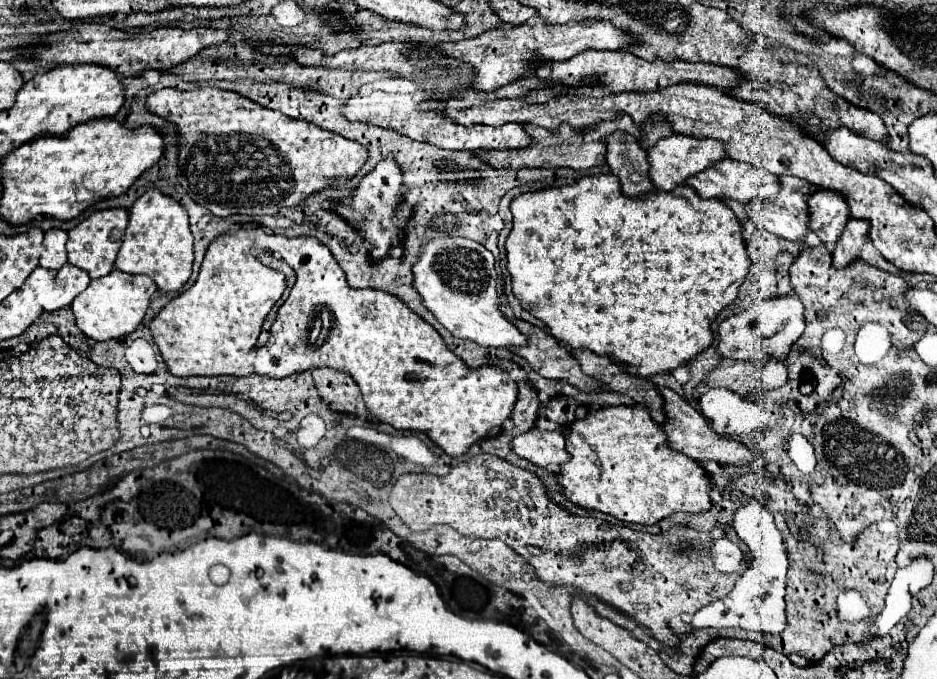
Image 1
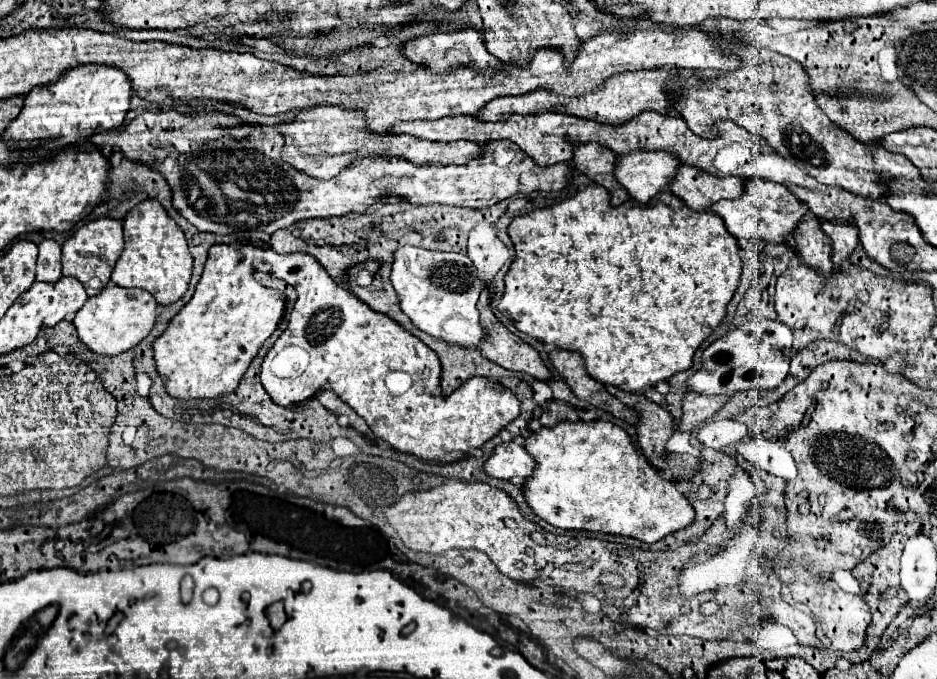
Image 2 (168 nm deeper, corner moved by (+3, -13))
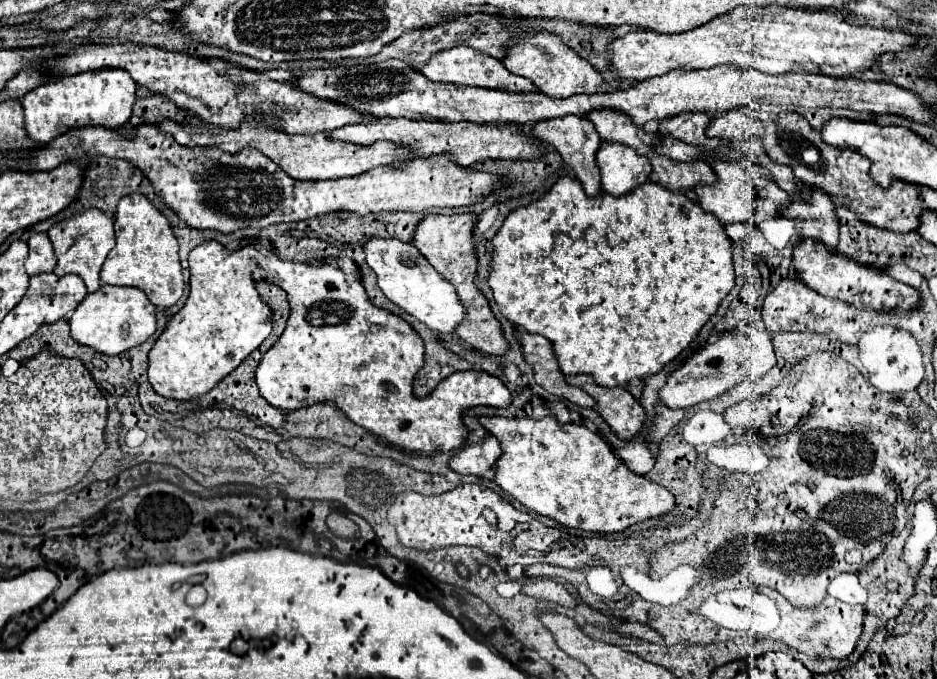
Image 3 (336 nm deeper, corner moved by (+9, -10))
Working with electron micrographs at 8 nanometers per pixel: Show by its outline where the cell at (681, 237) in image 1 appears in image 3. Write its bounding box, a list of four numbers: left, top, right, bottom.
[486,177,734,387]

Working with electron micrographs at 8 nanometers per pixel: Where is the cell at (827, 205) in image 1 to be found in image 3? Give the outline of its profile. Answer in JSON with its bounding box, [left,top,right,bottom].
[792,239,920,313]

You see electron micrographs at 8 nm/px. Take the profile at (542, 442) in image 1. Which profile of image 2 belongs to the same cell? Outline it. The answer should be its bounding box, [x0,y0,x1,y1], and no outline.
[484,442,536,478]

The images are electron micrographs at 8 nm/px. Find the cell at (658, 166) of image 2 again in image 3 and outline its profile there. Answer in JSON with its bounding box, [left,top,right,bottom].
[596,141,652,195]

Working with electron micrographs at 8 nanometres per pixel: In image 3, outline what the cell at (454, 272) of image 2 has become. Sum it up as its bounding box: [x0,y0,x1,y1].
[364,237,464,333]

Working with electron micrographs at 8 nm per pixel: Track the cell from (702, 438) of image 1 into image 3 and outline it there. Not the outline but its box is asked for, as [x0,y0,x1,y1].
[564,375,644,441]

